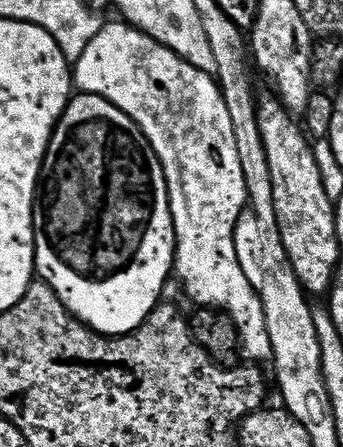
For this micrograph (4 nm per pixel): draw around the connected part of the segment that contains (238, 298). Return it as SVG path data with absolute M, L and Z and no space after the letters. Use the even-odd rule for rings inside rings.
M115 18L109 22L101 23L98 34L94 34L94 38L90 38L90 42L86 46L86 50L82 50L82 54L74 62L74 84L81 93L91 94L93 96L105 96L110 103L118 106L118 110L122 110L128 116L129 121L140 129L143 139L150 142L150 146L154 150L154 154L159 158L160 165L164 171L164 177L168 183L168 209L172 215L172 225L174 226L174 234L176 235L176 247L174 255L176 255L176 276L184 283L184 288L188 291L188 296L200 306L215 308L222 312L227 312L233 324L236 325L236 335L238 337L239 347L249 356L249 361L260 362L256 360L267 361L272 354L270 346L270 338L266 334L266 326L264 325L264 311L260 305L258 294L254 290L254 286L250 286L250 282L246 278L246 274L242 274L242 266L238 266L238 254L234 254L234 226L236 219L244 206L244 200L248 196L246 194L246 186L242 178L242 166L238 163L238 146L234 146L234 126L230 126L230 113L226 111L226 102L220 93L219 83L214 79L213 73L203 72L194 66L190 66L190 62L186 62L186 58L178 58L178 54L174 54L174 50L170 50L166 46L162 46L162 42L158 42L154 38L150 38L150 34L146 34L142 29L135 28L134 25L125 22L123 19Z

